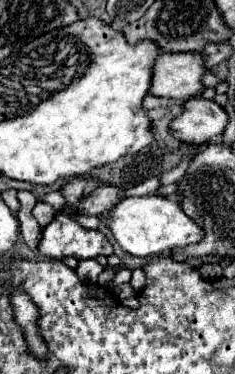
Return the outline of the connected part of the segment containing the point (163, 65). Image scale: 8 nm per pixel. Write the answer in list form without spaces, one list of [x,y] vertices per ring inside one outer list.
[[[164,52],[154,66],[150,94],[164,98],[190,100],[204,88],[202,76],[208,74],[204,54],[190,52]]]

